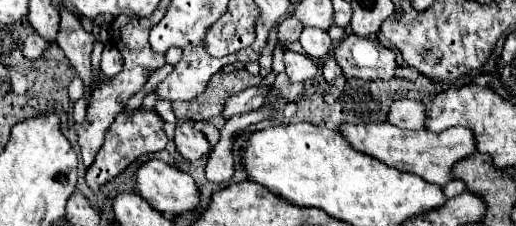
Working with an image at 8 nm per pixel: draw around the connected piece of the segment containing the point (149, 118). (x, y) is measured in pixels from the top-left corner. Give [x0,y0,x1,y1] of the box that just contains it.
[86,110,168,192]

